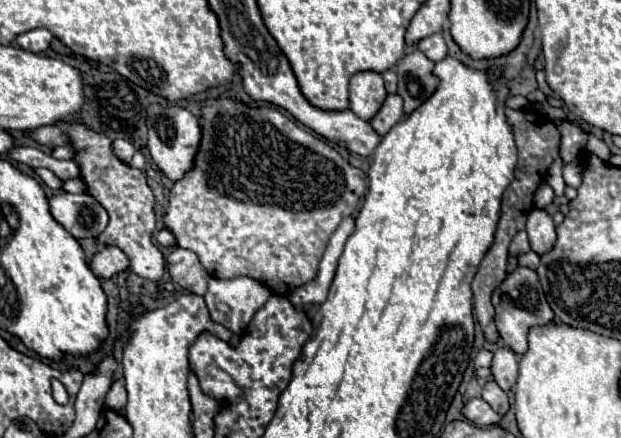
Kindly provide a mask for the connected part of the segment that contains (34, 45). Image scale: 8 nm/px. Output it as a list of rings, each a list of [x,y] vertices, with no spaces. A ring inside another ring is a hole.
[[[32,29],[28,33],[18,35],[16,45],[24,51],[32,51],[32,53],[42,53],[50,47],[52,41],[52,33],[48,29]]]

